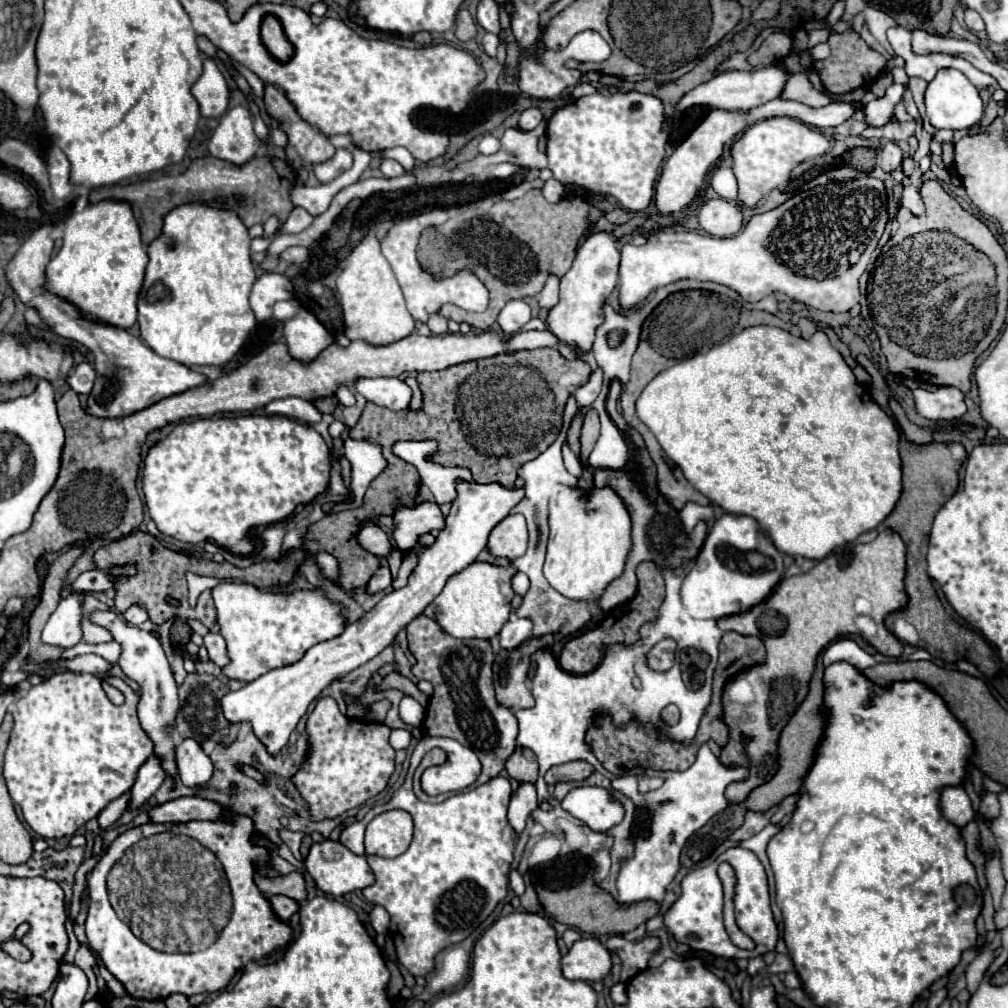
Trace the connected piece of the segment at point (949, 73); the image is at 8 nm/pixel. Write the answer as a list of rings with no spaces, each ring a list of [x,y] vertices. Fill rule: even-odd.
[[[941,69],[935,75],[935,79],[927,85],[927,91],[925,91],[925,107],[927,107],[929,123],[935,129],[963,131],[979,125],[983,119],[983,99],[977,87],[957,69]]]

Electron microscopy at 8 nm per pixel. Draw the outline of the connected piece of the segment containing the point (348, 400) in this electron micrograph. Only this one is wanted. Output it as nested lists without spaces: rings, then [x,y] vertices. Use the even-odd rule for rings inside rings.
[[[339,385],[335,397],[339,399],[341,405],[353,405],[355,403],[355,395],[353,395],[353,389],[349,385]]]

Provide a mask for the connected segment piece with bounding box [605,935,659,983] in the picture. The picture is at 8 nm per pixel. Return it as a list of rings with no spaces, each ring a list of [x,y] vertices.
[[[613,935],[613,937],[607,939],[605,947],[611,953],[619,955],[619,959],[625,967],[623,973],[621,973],[621,981],[627,983],[631,977],[635,977],[639,971],[643,971],[647,967],[647,961],[649,961],[651,953],[659,949],[659,939],[647,937],[641,943],[631,943],[631,941],[625,941],[619,935]]]

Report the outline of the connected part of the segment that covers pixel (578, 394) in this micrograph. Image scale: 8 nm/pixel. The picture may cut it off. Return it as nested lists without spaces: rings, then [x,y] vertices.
[[[595,369],[591,379],[583,387],[579,387],[579,391],[575,391],[575,401],[581,411],[587,411],[593,405],[593,401],[601,391],[601,383],[603,383],[603,375],[599,375],[599,369]]]

